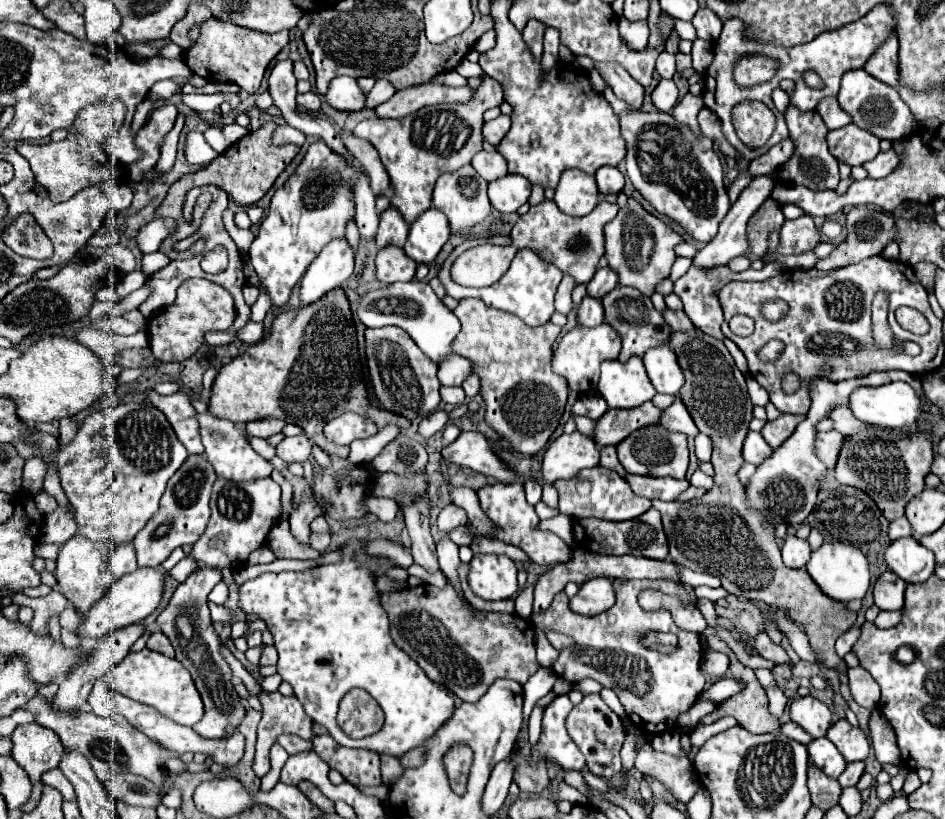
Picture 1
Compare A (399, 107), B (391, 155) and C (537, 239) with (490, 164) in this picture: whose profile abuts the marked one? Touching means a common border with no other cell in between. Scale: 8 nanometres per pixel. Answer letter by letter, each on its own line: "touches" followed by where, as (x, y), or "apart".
A: apart
B: touches (475, 154)
C: apart

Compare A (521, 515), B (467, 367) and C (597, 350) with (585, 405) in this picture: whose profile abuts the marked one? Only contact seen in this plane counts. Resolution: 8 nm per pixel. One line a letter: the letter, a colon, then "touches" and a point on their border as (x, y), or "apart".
A: apart
B: apart
C: touches (588, 392)

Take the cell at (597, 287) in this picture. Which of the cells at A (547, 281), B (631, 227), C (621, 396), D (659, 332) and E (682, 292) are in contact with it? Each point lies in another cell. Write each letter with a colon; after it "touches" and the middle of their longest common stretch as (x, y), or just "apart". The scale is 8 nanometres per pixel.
A: apart
B: touches (616, 272)
C: apart
D: touches (609, 291)
E: apart

